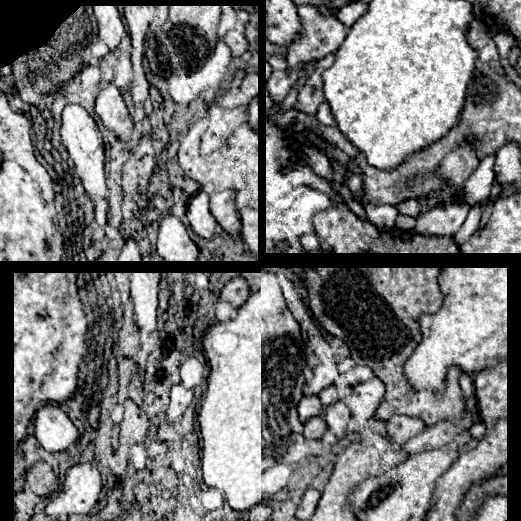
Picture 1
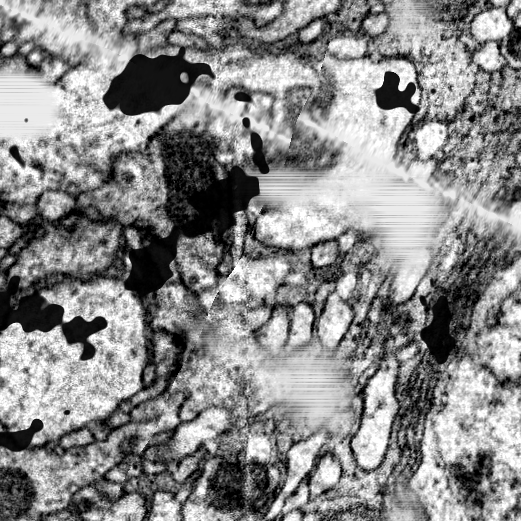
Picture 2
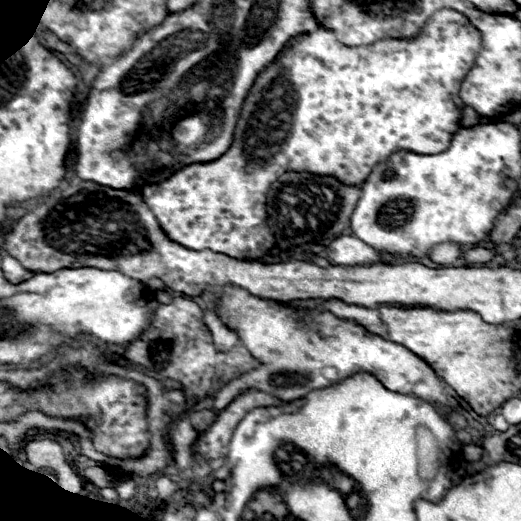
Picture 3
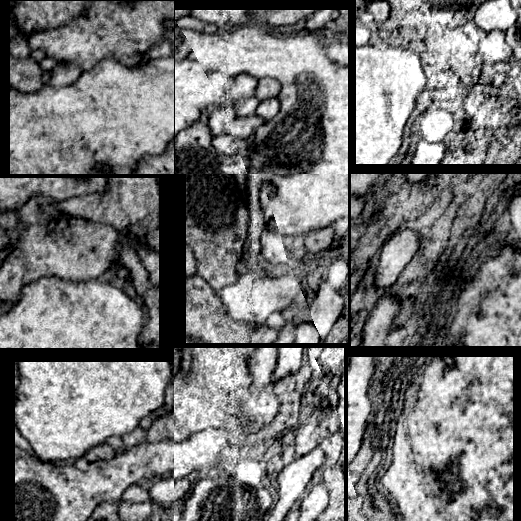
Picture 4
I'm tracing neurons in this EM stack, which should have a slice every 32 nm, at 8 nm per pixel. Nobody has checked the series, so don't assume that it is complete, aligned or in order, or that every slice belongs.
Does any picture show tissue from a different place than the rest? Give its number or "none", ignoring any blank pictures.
3

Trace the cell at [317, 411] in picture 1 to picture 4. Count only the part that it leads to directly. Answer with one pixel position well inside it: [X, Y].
[267, 109]

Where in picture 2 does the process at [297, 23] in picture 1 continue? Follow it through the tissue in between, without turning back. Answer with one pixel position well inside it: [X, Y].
[149, 468]

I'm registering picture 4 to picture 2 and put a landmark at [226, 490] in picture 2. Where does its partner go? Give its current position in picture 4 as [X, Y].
[215, 513]

